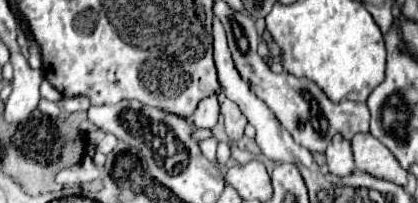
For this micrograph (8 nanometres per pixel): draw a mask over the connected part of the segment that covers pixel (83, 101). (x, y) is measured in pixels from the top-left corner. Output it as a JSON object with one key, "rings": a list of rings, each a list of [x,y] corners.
{"rings":[[[73,96],[73,98],[63,98],[61,100],[63,108],[67,112],[77,112],[77,110],[87,110],[89,108],[89,98],[87,96]]]}

